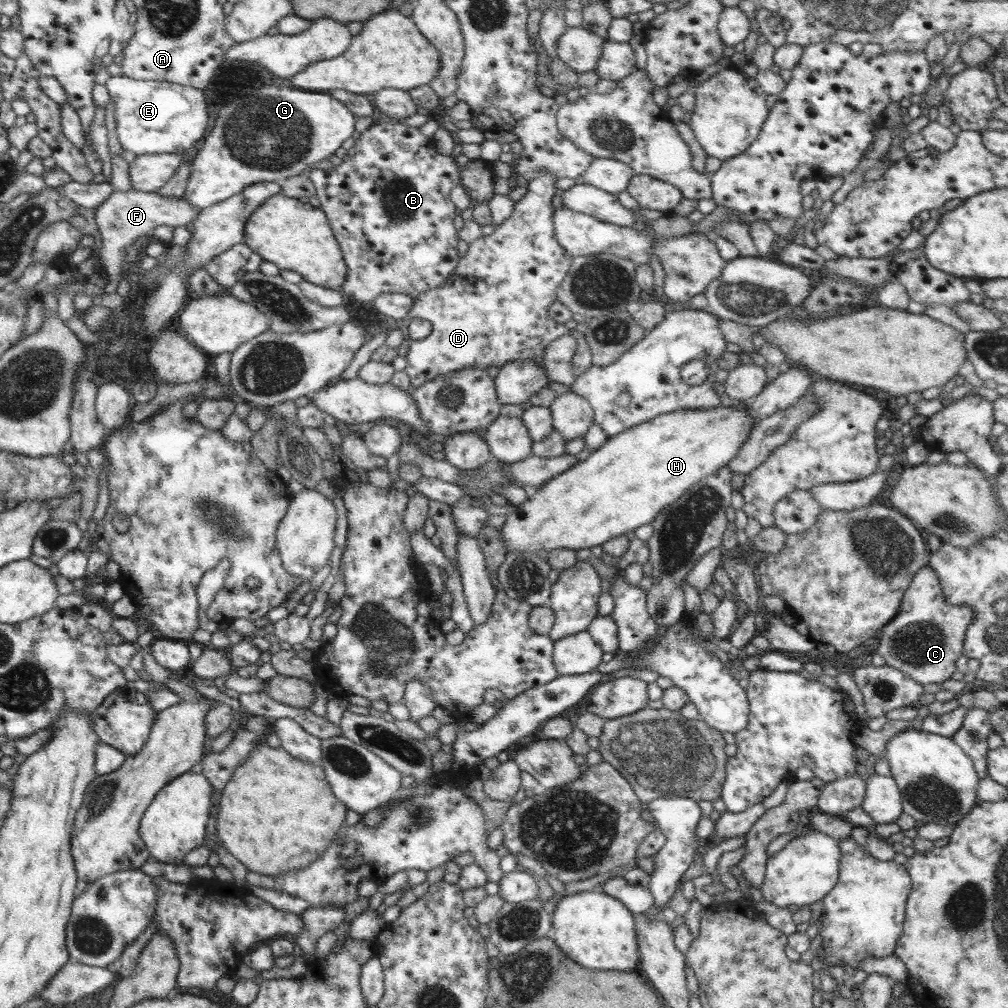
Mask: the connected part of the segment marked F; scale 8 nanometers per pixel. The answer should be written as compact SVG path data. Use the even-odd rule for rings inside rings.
M130 189L124 192L112 191L108 198L94 210L94 218L98 225L102 238L102 248L98 260L107 276L107 284L103 291L107 294L116 293L121 276L122 255L126 248L138 240L151 238L152 232L157 226L186 226L188 222L194 222L200 208L190 206L184 198L170 200L166 196L160 196L154 192L140 192Z

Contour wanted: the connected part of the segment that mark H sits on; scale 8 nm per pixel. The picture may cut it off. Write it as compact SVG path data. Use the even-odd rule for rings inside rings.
M736 404L732 406L718 406L718 408L692 408L692 410L678 410L678 412L670 412L670 414L662 414L660 416L654 416L652 420L646 420L638 424L638 426L628 428L624 432L620 432L616 436L609 437L600 448L595 451L592 450L590 456L586 460L579 461L575 466L571 466L565 472L562 472L559 476L552 478L549 482L546 482L539 490L532 490L520 505L513 506L514 512L508 514L506 522L502 526L502 530L499 531L500 539L503 544L512 552L534 552L538 553L539 550L556 549L568 549L568 550L580 550L580 549L592 549L596 546L601 546L613 540L614 538L626 535L630 531L636 531L637 528L651 524L661 511L670 504L678 501L684 492L689 491L694 484L697 484L700 479L706 479L714 472L718 471L718 468L729 464L730 460L734 459L738 449L742 447L742 444L748 439L750 431L754 429L754 422L750 420L750 408L742 408Z

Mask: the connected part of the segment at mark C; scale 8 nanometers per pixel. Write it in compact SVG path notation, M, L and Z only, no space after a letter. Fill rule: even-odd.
M923 566L916 571L912 582L908 585L898 615L885 624L884 628L882 627L880 643L874 652L884 657L885 664L898 668L912 680L918 681L918 684L923 686L934 684L934 688L942 687L945 680L949 679L957 670L956 660L963 655L964 639L968 625L973 620L973 613L972 608L947 604L936 573L932 567Z

